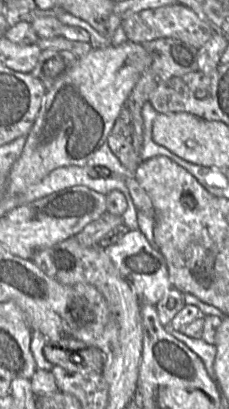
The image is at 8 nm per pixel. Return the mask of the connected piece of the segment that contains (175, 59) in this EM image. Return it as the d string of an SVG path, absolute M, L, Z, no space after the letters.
M160 38L141 45L152 58L151 66L144 71L140 79L129 94L125 107L129 110L132 120L133 131L131 142L134 152L140 156L143 145L143 118L142 108L146 102L149 102L153 92L164 82L173 78L182 76L191 72L198 71L198 51L199 49L174 38Z

